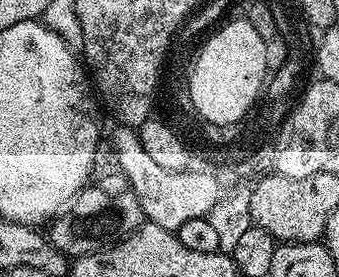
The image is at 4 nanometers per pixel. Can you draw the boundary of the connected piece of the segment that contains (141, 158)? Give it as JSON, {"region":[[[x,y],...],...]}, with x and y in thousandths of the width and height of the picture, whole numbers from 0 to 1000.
{"region":[[[386,458],[342,462],[330,487],[322,534],[342,560],[342,585],[354,592],[360,650],[375,650],[383,693],[416,733],[425,787],[463,819],[487,819],[525,834],[534,805],[558,805],[558,791],[611,783],[619,755],[646,726],[646,653],[622,625],[513,625],[487,617],[416,531],[407,477]]]}

